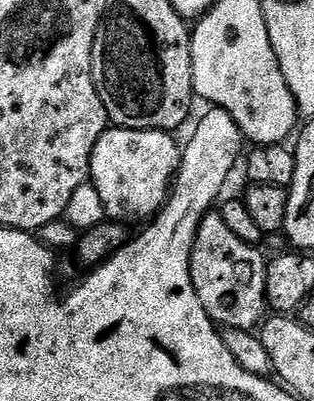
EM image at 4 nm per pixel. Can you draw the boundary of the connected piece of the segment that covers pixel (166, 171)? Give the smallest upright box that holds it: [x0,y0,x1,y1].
[90,126,182,219]

